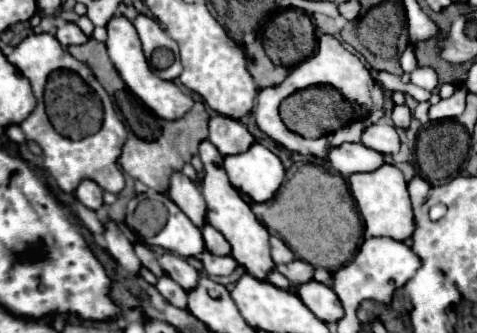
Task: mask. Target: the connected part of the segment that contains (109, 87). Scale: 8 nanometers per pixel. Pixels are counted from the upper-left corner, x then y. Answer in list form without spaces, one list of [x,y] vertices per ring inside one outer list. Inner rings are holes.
[[[90,38],[88,42],[80,44],[80,46],[70,46],[68,52],[78,58],[80,62],[84,62],[96,76],[96,80],[106,88],[108,94],[114,94],[116,88],[122,88],[122,78],[118,76],[116,68],[112,66],[108,54],[106,54],[106,44],[104,42],[96,42],[94,38]]]

